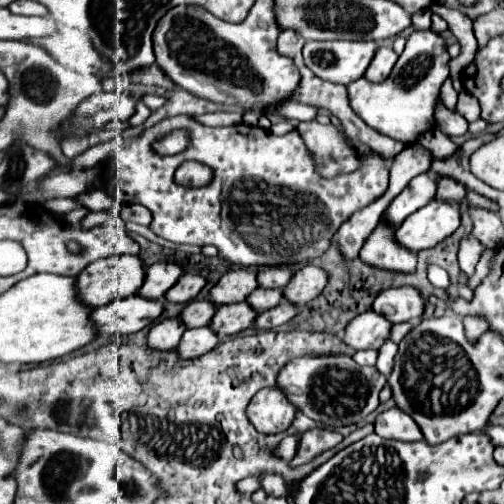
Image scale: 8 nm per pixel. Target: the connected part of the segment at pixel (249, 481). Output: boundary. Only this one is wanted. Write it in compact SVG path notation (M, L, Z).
M249 476L249 478L243 478L237 482L237 490L241 494L253 494L255 490L259 490L259 480L255 476Z

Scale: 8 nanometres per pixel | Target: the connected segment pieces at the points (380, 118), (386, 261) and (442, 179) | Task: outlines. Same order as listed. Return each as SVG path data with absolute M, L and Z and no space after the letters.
M415 30L407 38L403 54L383 82L359 78L347 84L349 106L373 130L403 144L415 144L423 132L435 128L435 104L439 98L439 88L449 76L447 62L449 54L443 38L431 30Z
M375 228L361 248L359 258L369 266L401 274L413 274L417 264L417 254L407 252L407 248L399 248L399 244L395 244L393 228Z
M431 174L433 180L437 180L437 200L447 200L447 202L459 202L461 206L467 206L469 200L467 200L467 188L453 180L453 178L447 178L447 176L439 176L439 174Z

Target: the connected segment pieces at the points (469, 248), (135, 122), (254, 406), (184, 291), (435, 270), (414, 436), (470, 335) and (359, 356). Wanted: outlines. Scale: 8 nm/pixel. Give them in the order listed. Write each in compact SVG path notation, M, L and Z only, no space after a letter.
M473 234L463 236L461 244L459 244L459 266L467 276L473 276L475 272L475 264L479 262L481 254L487 250L487 246L477 240Z
M137 102L135 114L129 118L129 124L131 126L139 126L139 124L143 124L147 120L147 116L149 116L149 108L143 102Z
M271 386L259 390L251 398L251 404L247 406L245 412L257 432L277 434L277 432L285 432L291 426L297 408L287 400L281 388Z
M183 274L175 286L169 288L169 292L165 294L167 302L191 302L199 290L205 286L205 278L197 276L197 274Z
M429 266L429 280L435 288L447 290L447 286L449 286L449 274L439 266Z
M389 408L377 416L375 434L379 434L381 438L391 438L401 442L423 440L423 434L415 424L415 420L399 408Z
M466 316L463 318L463 325L468 341L476 343L482 334L488 330L488 324L478 316Z
M361 350L361 352L355 352L353 360L355 360L359 366L375 366L377 352L375 352L375 350Z

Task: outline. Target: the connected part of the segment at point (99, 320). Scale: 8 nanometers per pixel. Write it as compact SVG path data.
M127 296L127 300L115 300L107 308L95 308L91 312L91 324L97 336L133 334L149 326L163 306L155 300L143 300L141 296Z

